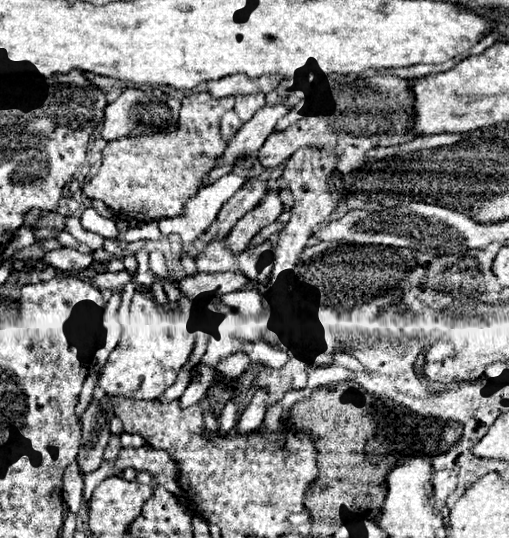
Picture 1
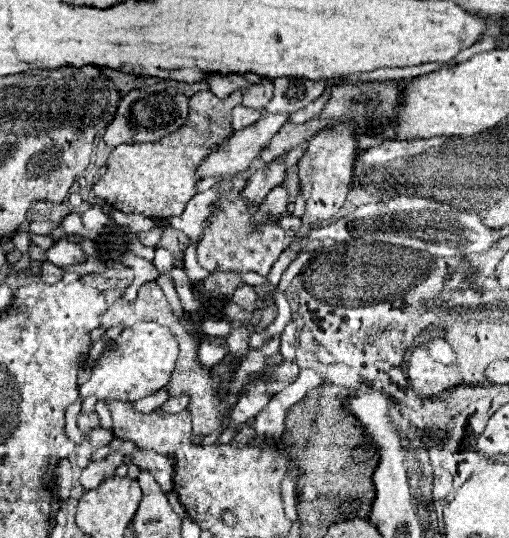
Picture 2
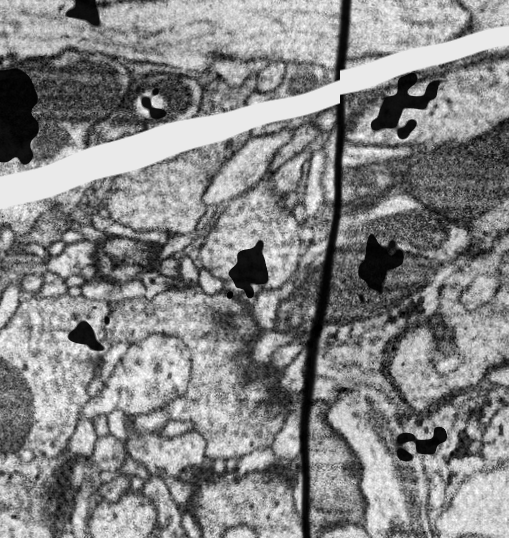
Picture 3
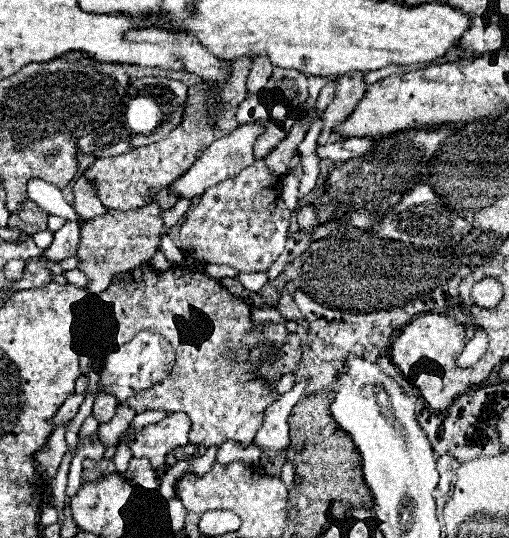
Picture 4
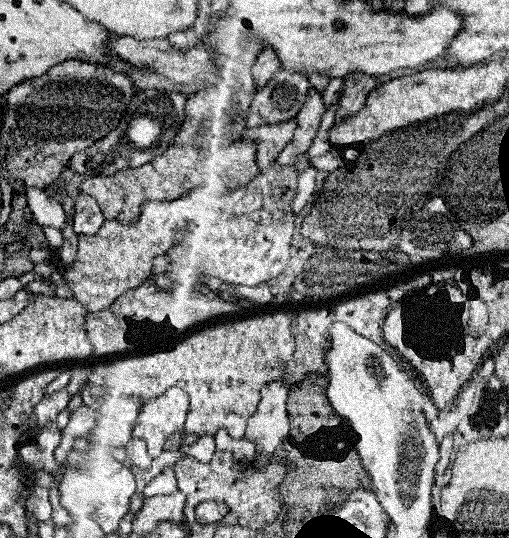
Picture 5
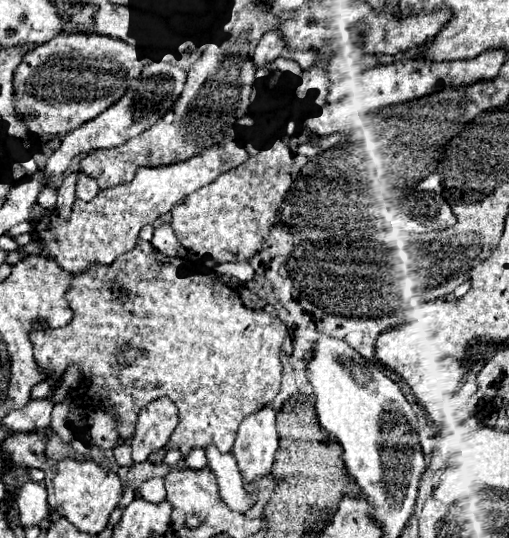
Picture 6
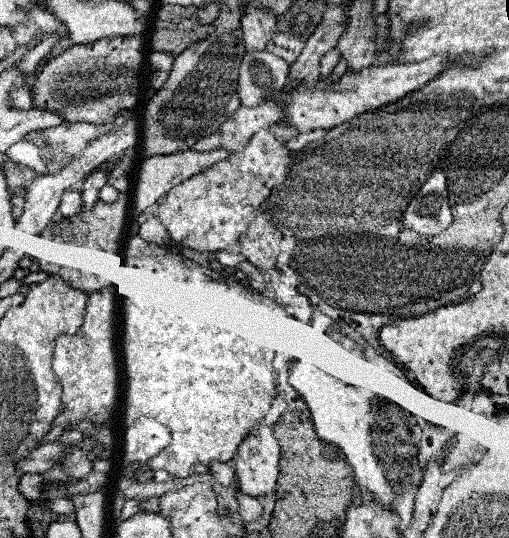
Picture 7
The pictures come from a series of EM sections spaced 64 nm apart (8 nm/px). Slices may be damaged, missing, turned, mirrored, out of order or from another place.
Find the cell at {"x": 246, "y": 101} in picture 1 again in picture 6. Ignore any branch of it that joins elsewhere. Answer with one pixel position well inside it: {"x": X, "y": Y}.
{"x": 270, "y": 48}

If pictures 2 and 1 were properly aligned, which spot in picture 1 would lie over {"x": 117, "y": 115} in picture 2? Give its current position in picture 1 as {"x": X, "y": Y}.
{"x": 109, "y": 116}

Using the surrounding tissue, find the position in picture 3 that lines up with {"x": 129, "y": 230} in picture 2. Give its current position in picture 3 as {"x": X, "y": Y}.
{"x": 142, "y": 247}

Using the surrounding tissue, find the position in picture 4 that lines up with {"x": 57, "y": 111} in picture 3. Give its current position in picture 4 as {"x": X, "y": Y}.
{"x": 56, "y": 122}

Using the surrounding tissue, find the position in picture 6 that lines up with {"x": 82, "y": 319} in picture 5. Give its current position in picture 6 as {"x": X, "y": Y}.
{"x": 73, "y": 285}

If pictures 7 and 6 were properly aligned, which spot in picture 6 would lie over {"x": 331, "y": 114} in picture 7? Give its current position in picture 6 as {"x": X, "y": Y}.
{"x": 340, "y": 117}

